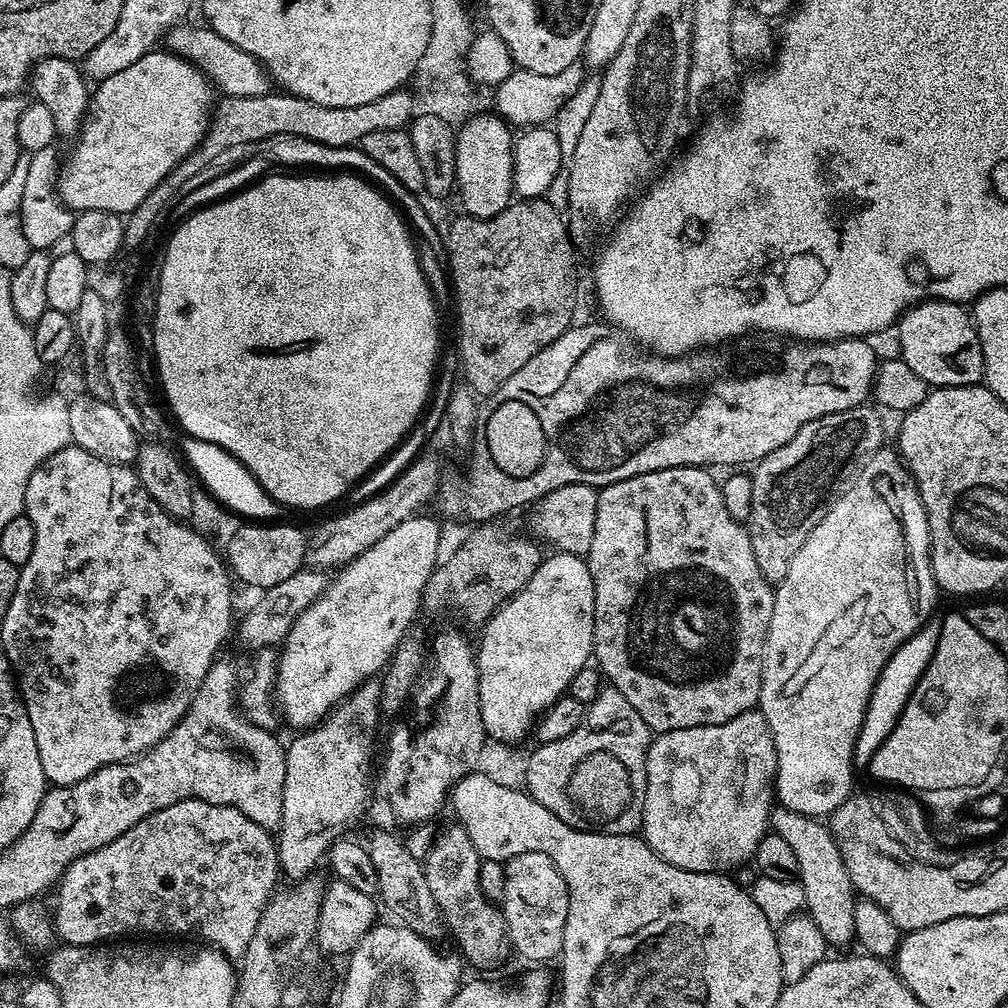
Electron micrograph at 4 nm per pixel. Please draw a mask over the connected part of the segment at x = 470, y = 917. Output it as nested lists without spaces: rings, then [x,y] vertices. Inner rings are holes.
[[[453,824],[441,833],[440,831],[437,833],[422,867],[426,874],[427,886],[430,887],[430,894],[433,895],[435,904],[439,907],[443,923],[448,927],[449,933],[454,934],[460,946],[458,950],[461,957],[470,966],[472,964],[480,970],[492,970],[498,967],[507,955],[509,956],[510,945],[503,911],[495,903],[491,903],[481,891],[479,882],[480,864],[480,856],[474,850],[474,844],[470,841],[470,836],[459,824]]]

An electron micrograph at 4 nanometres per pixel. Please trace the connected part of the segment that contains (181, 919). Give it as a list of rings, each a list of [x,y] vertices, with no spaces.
[[[183,800],[174,806],[166,806],[166,810],[158,810],[154,814],[150,814],[142,822],[138,822],[130,830],[126,830],[126,834],[122,834],[114,841],[113,844],[108,844],[104,848],[99,848],[96,852],[88,852],[84,856],[80,856],[76,861],[68,865],[68,869],[64,871],[64,875],[60,877],[58,883],[55,885],[54,893],[56,892],[56,909],[51,909],[50,915],[52,918],[52,927],[55,935],[64,939],[63,943],[68,946],[96,946],[101,942],[108,942],[104,940],[112,940],[115,936],[128,936],[131,932],[145,932],[148,936],[197,936],[198,939],[204,940],[205,945],[211,946],[217,952],[223,952],[229,958],[243,957],[244,951],[250,946],[250,938],[254,938],[254,930],[258,930],[258,918],[262,918],[262,910],[266,910],[268,901],[272,899],[274,893],[277,891],[276,876],[281,871],[280,863],[277,860],[277,841],[274,839],[273,833],[267,828],[258,826],[254,822],[250,822],[250,818],[246,818],[246,814],[242,814],[238,809],[231,808],[225,804],[211,804],[205,800]]]

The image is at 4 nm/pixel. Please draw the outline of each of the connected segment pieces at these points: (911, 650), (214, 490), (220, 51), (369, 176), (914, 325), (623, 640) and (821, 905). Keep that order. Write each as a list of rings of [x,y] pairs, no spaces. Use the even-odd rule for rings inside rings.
[[[929,619],[919,631],[891,655],[890,662],[883,667],[878,682],[875,683],[874,690],[870,694],[870,702],[864,715],[862,730],[856,739],[856,749],[852,759],[857,769],[867,769],[868,763],[872,761],[878,750],[878,746],[882,746],[882,742],[886,742],[886,738],[890,738],[890,734],[910,698],[910,694],[916,688],[917,682],[920,681],[921,674],[924,672],[926,665],[929,664],[930,658],[933,657],[939,636],[940,620]]]
[[[183,437],[182,450],[183,459],[187,462],[189,469],[195,477],[204,484],[205,488],[217,499],[227,511],[235,515],[258,522],[268,522],[277,519],[282,506],[269,494],[266,489],[254,478],[252,474],[230,453],[221,449],[220,446],[201,439]]]
[[[181,22],[168,29],[166,33],[167,51],[181,56],[183,60],[188,60],[195,68],[200,69],[219,91],[220,88],[224,91],[225,97],[258,98],[273,91],[273,81],[264,71],[263,64],[259,64],[249,52],[234,46],[234,42],[226,42],[226,38],[222,38],[222,34],[218,34],[213,28],[207,26],[199,28],[196,24],[188,24],[190,23]]]
[[[274,134],[262,141],[262,155],[274,161],[275,164],[291,164],[308,170],[347,170],[351,175],[359,176],[374,190],[378,190],[378,194],[382,194],[386,202],[393,204],[397,212],[404,217],[409,229],[418,237],[419,243],[426,243],[431,250],[439,254],[445,251],[445,237],[441,229],[440,232],[436,229],[436,224],[428,217],[427,210],[420,205],[421,197],[415,192],[406,190],[406,186],[402,186],[402,182],[398,182],[398,178],[390,174],[386,166],[378,166],[378,162],[374,162],[374,158],[360,151],[359,147],[335,148],[319,144],[310,138],[298,138],[294,134]]]
[[[921,300],[915,308],[908,309],[898,321],[898,329],[900,328],[900,352],[899,359],[906,362],[906,366],[910,366],[910,370],[914,370],[914,374],[918,374],[918,378],[922,378],[932,388],[953,388],[954,386],[970,386],[978,384],[984,378],[984,359],[982,358],[982,346],[978,342],[978,334],[976,333],[976,325],[972,322],[969,309],[964,304],[956,304],[952,300]]]
[[[689,466],[687,468],[667,468],[666,470],[654,470],[646,474],[638,474],[634,478],[626,478],[622,482],[614,482],[597,491],[598,510],[594,518],[594,542],[590,542],[590,550],[587,554],[588,569],[594,578],[594,634],[592,635],[592,646],[594,649],[594,660],[598,665],[603,679],[607,681],[613,688],[617,688],[619,692],[626,698],[626,702],[630,702],[630,706],[634,706],[634,710],[638,710],[638,714],[642,718],[642,722],[646,722],[649,733],[659,734],[661,732],[669,732],[670,730],[686,730],[694,726],[714,726],[722,722],[730,722],[730,718],[738,718],[738,714],[753,711],[760,703],[760,691],[762,690],[762,662],[764,661],[764,639],[768,633],[768,623],[774,614],[774,598],[776,597],[773,585],[762,574],[762,570],[758,570],[758,562],[754,562],[754,546],[750,546],[750,538],[748,537],[747,527],[741,521],[730,518],[730,514],[726,510],[726,502],[722,502],[722,494],[717,477],[712,477],[707,467]]]
[[[783,806],[773,807],[770,817],[771,831],[776,832],[798,854],[798,881],[804,891],[806,915],[818,926],[828,945],[852,944],[856,939],[854,930],[854,906],[858,893],[850,882],[850,874],[842,862],[832,829],[823,819],[803,816]]]

